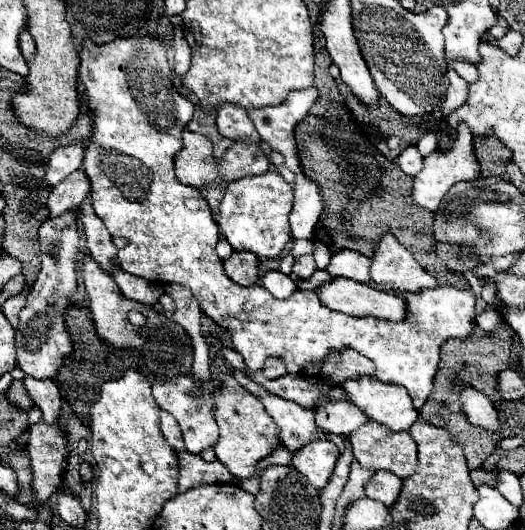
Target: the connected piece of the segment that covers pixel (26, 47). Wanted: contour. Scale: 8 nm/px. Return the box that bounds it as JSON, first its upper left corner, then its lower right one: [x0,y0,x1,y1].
[19,29,37,59]

